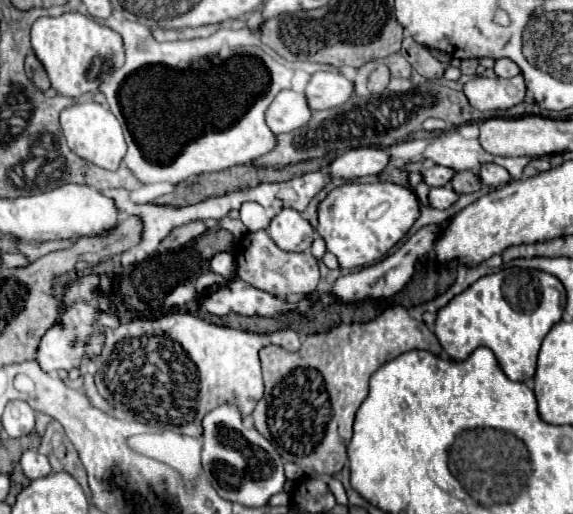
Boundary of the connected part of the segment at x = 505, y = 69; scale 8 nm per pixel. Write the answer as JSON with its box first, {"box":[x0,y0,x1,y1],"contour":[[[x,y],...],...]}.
{"box":[493,59,519,77],"contour":[[[497,59],[493,71],[495,71],[497,77],[515,77],[515,75],[519,75],[519,67],[511,59]]]}

